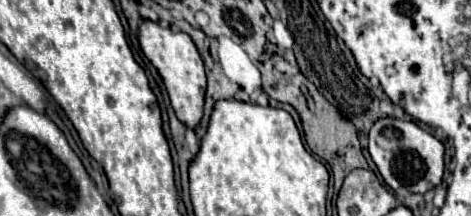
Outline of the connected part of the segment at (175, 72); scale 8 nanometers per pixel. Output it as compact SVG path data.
M143 20L139 26L139 44L141 44L141 50L145 52L145 56L151 60L151 64L159 70L177 118L187 128L195 130L203 118L205 66L201 62L201 56L197 54L197 48L193 46L193 40L185 32L173 32L169 28L163 28L161 24Z

